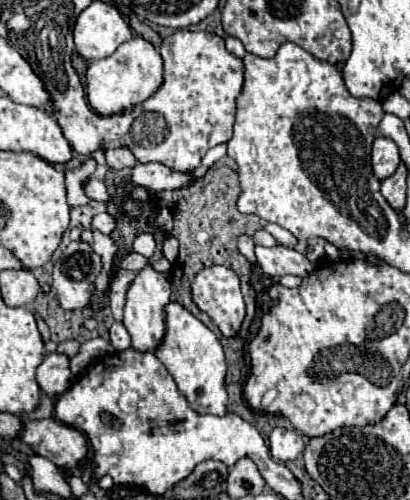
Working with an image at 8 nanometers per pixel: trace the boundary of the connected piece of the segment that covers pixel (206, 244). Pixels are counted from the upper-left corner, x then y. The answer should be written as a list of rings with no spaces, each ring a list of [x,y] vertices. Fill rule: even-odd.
[[[211,168],[201,180],[197,180],[191,188],[181,188],[178,190],[165,190],[163,192],[153,193],[152,198],[157,209],[155,218],[156,225],[169,235],[173,235],[179,240],[178,258],[171,266],[171,300],[181,302],[193,316],[197,316],[209,330],[213,330],[219,340],[221,346],[225,350],[227,356],[227,384],[235,384],[241,380],[241,376],[245,374],[245,338],[247,338],[247,330],[251,320],[255,318],[255,290],[249,284],[251,278],[251,270],[253,264],[237,250],[237,236],[241,234],[253,234],[255,230],[263,228],[267,222],[257,218],[255,214],[241,214],[237,210],[237,196],[241,194],[241,186],[237,182],[237,174],[227,168]],[[199,234],[207,234],[207,240],[199,242]],[[229,260],[229,268],[241,278],[241,282],[245,282],[245,304],[247,304],[247,324],[241,326],[239,334],[235,338],[225,338],[221,336],[219,328],[211,322],[211,318],[201,312],[193,302],[191,302],[191,282],[195,278],[195,274],[201,268],[213,266],[213,264],[227,264]]]

